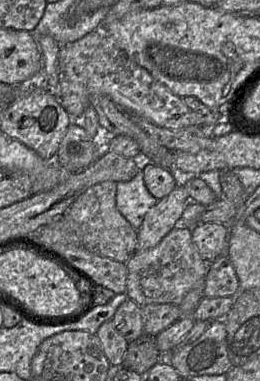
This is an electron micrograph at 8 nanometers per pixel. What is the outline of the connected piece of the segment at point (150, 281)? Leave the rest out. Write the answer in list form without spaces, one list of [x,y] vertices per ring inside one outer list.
[[[173,228],[156,246],[135,251],[127,260],[126,294],[141,308],[151,304],[178,305],[199,280],[205,279],[209,263],[193,243],[192,228]]]

